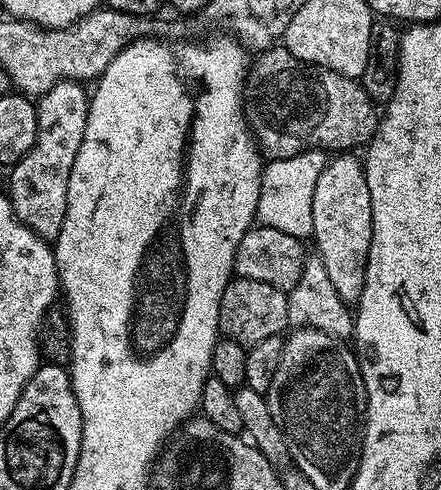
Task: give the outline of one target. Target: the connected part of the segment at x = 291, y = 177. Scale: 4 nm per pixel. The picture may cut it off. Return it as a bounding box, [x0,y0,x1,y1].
[256,150,326,238]

